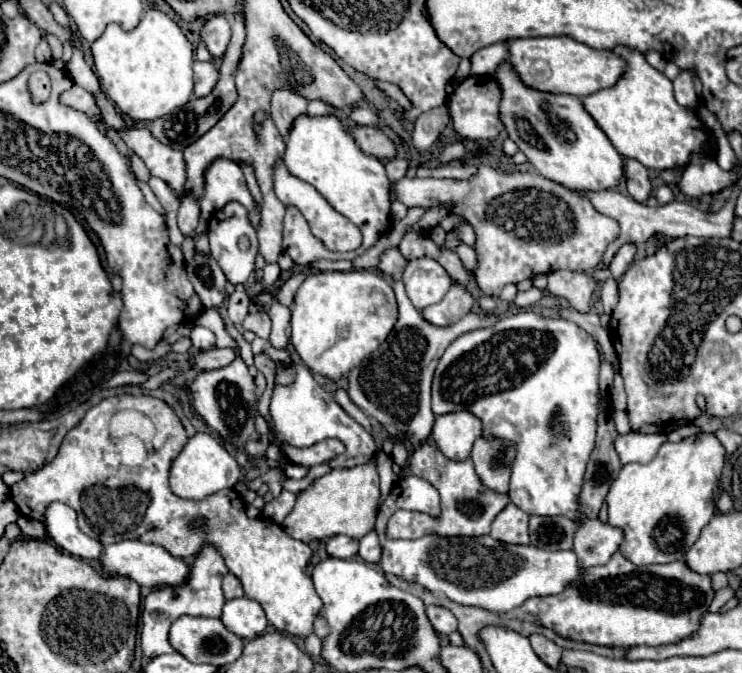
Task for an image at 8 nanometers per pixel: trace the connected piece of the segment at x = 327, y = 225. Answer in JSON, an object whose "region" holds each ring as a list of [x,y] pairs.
{"region":[[[280,162],[276,166],[274,190],[276,190],[276,196],[284,202],[284,206],[296,206],[302,212],[308,226],[316,234],[316,238],[320,238],[328,250],[348,252],[348,250],[356,250],[360,246],[360,242],[362,242],[360,230],[356,230],[356,226],[352,226],[352,222],[348,222],[348,218],[344,218],[342,214],[336,214],[336,210],[332,210],[332,206],[328,206],[328,202],[324,202],[324,198],[320,198],[320,194],[316,194],[316,190],[312,190],[312,186],[308,186],[306,182],[300,182],[298,178],[292,178],[292,174],[288,174],[288,168],[284,166],[284,162]]]}

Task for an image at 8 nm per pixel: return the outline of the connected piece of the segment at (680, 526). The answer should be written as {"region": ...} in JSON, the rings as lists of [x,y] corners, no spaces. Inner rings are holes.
{"region":[[[702,434],[698,438],[686,438],[682,442],[664,442],[656,458],[648,464],[622,466],[616,482],[612,482],[610,492],[606,496],[608,504],[608,524],[616,526],[624,532],[624,540],[620,544],[620,554],[636,566],[646,564],[668,564],[674,560],[682,560],[684,550],[696,542],[702,528],[714,516],[716,498],[720,494],[720,476],[726,460],[724,446],[716,440],[714,434]]]}

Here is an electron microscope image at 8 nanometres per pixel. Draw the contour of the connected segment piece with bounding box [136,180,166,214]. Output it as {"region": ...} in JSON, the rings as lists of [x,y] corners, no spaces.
{"region":[[[136,180],[136,182],[138,182],[138,186],[140,186],[140,190],[142,190],[142,194],[144,194],[146,202],[148,202],[154,210],[158,210],[160,214],[166,214],[166,212],[164,212],[164,208],[162,208],[162,204],[160,204],[160,202],[158,202],[158,198],[154,196],[154,192],[150,190],[150,186],[148,186],[146,182],[140,182],[140,180]]]}

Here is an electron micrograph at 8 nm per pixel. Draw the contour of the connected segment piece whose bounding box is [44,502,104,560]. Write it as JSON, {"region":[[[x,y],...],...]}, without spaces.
{"region":[[[54,502],[46,510],[46,522],[50,540],[60,546],[64,552],[84,558],[84,560],[100,560],[104,546],[100,540],[86,536],[76,524],[76,512],[60,502]]]}

